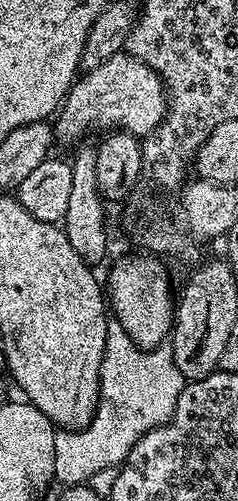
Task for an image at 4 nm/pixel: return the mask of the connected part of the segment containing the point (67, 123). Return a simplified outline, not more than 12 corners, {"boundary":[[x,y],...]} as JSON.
{"boundary":[[121,50],[71,84],[53,123],[146,137],[167,118],[163,80]]}

